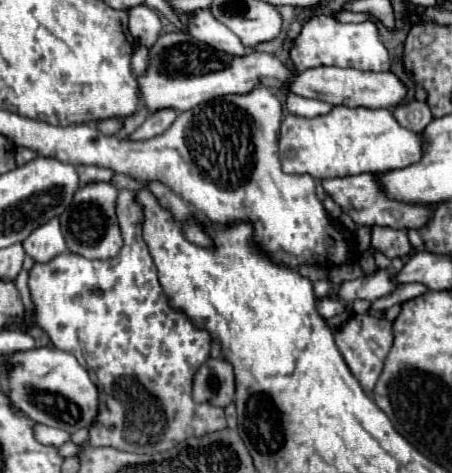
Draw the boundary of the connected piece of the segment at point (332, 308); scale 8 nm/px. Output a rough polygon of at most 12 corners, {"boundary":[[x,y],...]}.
{"boundary":[[317,299],[317,311],[325,319],[347,311],[341,301]]}

